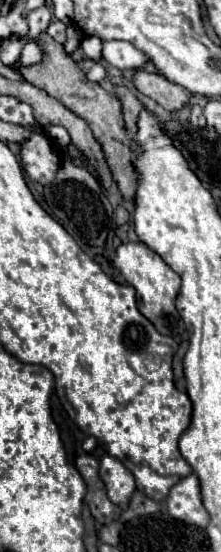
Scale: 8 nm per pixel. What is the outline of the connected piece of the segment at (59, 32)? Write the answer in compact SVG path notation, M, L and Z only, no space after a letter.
M52 21L50 23L50 27L48 27L48 35L54 39L54 41L58 41L58 43L64 43L66 41L66 25L62 23L62 21Z

